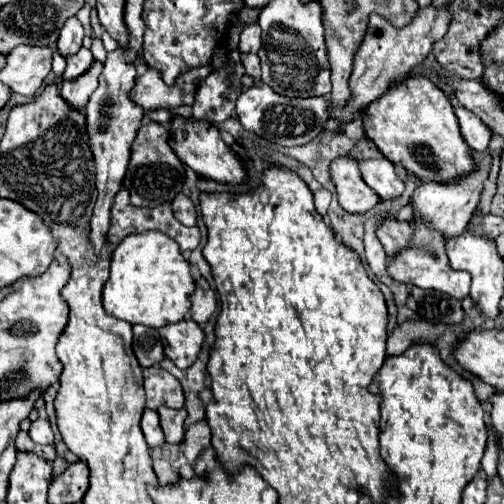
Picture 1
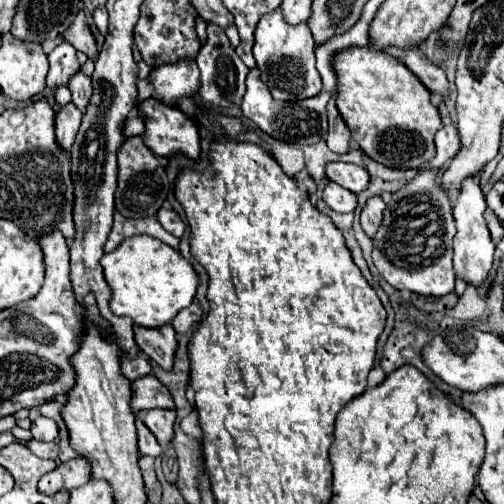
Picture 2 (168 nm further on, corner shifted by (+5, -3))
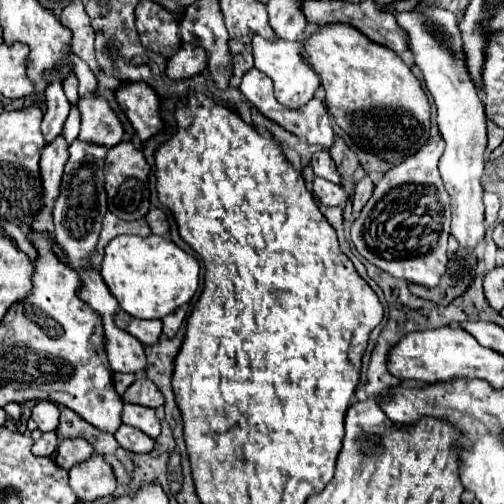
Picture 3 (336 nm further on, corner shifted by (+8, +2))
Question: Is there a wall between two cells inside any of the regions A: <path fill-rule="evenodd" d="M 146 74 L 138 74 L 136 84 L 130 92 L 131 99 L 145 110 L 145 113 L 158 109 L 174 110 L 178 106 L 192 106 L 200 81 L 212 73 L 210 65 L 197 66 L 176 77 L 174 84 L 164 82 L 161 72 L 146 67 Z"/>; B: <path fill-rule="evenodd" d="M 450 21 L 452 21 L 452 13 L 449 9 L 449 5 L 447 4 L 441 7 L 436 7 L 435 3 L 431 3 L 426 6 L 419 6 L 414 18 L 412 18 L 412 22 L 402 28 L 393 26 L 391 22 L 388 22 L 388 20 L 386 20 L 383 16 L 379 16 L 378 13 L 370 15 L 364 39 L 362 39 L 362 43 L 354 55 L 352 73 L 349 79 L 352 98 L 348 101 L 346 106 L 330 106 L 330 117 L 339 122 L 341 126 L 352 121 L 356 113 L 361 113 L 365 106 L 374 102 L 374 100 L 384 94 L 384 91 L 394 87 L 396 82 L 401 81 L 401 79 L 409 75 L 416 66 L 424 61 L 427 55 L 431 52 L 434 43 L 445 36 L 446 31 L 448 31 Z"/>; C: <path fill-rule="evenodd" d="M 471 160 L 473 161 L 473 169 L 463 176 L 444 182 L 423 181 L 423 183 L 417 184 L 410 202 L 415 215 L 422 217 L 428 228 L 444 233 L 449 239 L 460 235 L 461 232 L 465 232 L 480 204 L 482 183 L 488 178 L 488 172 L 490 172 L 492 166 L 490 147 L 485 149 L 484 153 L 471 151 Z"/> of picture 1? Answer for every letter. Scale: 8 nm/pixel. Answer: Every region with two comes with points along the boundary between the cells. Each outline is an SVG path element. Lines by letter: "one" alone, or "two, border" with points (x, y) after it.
A: one
B: one
C: one

